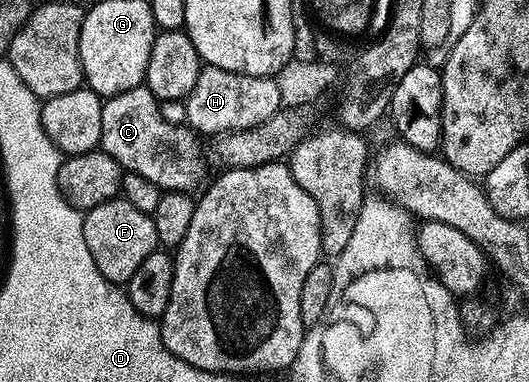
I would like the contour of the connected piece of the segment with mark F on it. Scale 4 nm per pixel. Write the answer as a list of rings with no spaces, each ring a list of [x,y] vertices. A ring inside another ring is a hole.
[[[120,195],[88,210],[84,219],[83,239],[87,239],[87,251],[91,251],[95,267],[99,267],[101,274],[109,281],[128,283],[139,268],[139,263],[143,263],[147,255],[158,252],[159,242],[152,216],[131,207],[131,203],[127,203]]]

